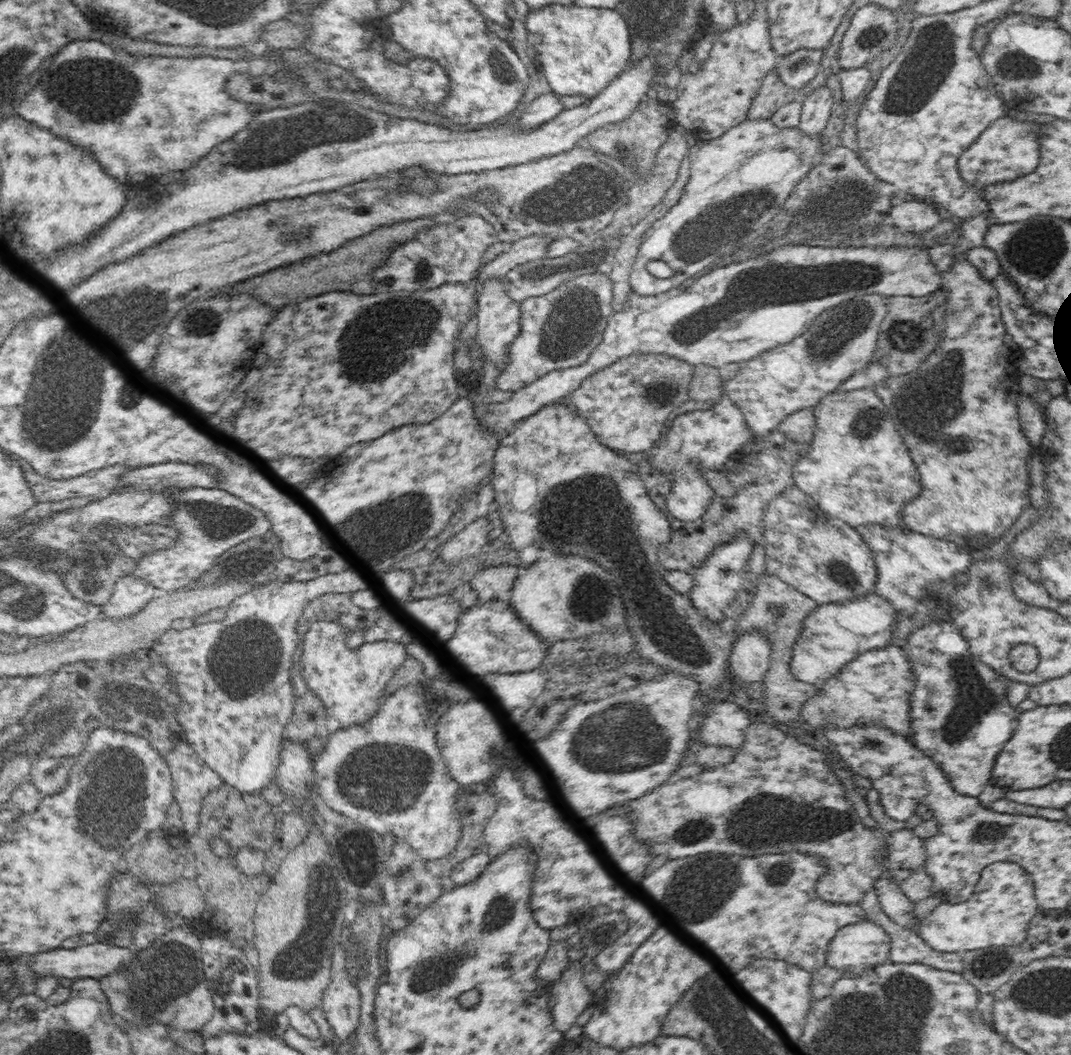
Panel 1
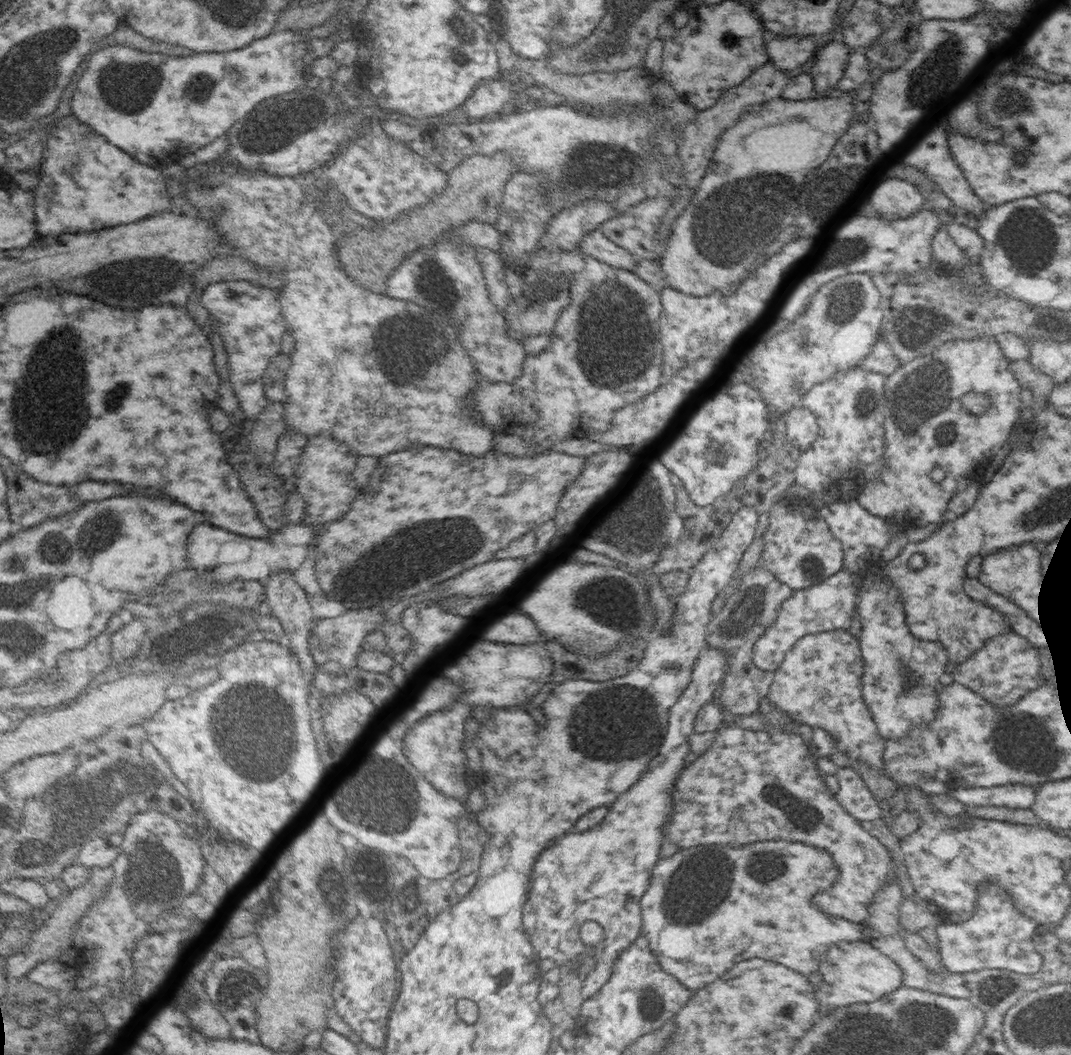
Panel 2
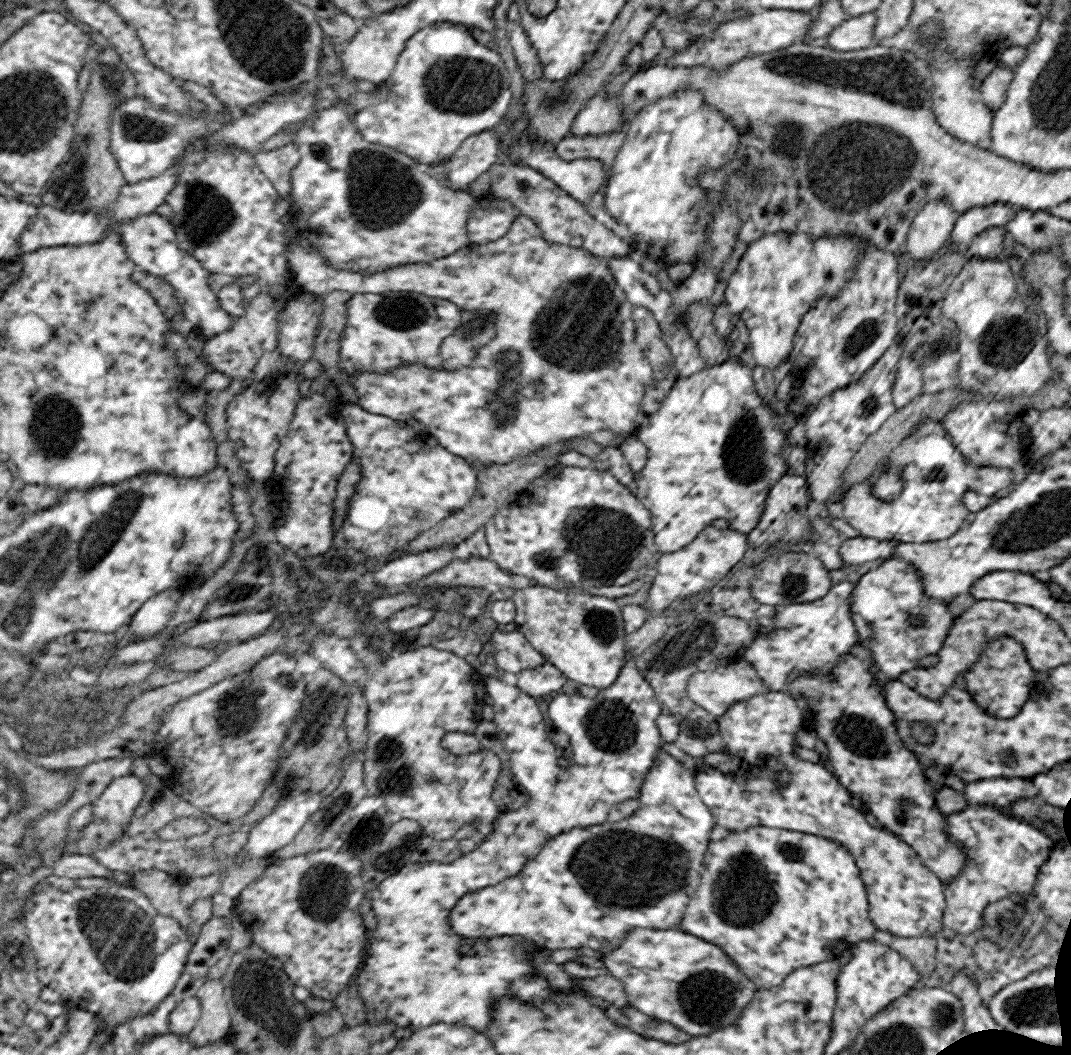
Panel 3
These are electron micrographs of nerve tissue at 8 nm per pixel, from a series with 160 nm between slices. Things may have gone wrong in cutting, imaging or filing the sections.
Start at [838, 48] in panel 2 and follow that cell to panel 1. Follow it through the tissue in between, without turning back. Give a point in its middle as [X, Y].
[816, 115]

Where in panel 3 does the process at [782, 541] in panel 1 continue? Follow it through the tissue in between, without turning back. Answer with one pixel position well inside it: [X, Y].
[788, 579]

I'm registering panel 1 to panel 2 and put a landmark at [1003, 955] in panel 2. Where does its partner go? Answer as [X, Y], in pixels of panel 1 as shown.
[996, 933]

